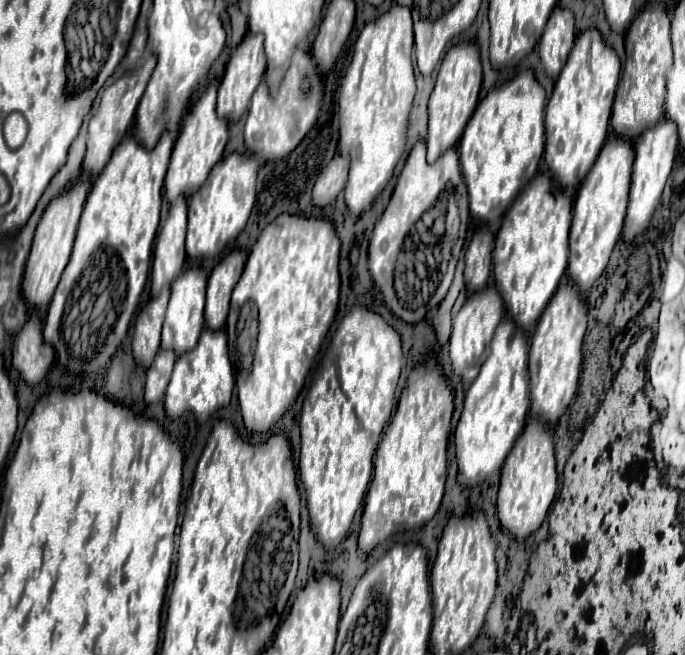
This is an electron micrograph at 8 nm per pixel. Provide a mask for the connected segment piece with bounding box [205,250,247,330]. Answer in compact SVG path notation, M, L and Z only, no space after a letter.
M231 250L213 268L207 280L207 302L205 302L205 326L211 330L221 330L229 312L231 290L235 288L239 274L243 272L247 254L241 250Z

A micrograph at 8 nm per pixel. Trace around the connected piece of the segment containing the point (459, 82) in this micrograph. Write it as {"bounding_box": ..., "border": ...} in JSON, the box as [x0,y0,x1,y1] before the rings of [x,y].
{"bounding_box":[427,42,481,162],"border":[[[471,42],[469,46],[453,46],[447,50],[437,80],[435,88],[431,92],[429,100],[429,134],[427,134],[427,162],[435,162],[443,150],[451,148],[457,144],[457,140],[463,134],[463,128],[473,114],[477,100],[479,100],[479,90],[481,90],[481,62],[479,62],[479,46]]]}

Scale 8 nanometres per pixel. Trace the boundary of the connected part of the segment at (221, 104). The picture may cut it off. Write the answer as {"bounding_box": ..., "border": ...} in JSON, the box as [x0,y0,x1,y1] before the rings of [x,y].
{"bounding_box":[217,36,267,118],"border":[[[247,36],[241,40],[241,44],[235,48],[235,52],[231,52],[229,56],[229,62],[225,66],[225,74],[223,74],[223,80],[221,80],[221,86],[219,86],[219,94],[217,94],[217,114],[223,118],[239,118],[247,106],[249,106],[249,100],[255,92],[255,88],[259,86],[263,74],[265,74],[265,68],[267,68],[267,60],[265,60],[265,52],[263,52],[263,36]]]}

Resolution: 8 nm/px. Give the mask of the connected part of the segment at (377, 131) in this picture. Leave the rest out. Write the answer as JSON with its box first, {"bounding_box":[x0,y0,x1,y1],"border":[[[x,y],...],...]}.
{"bounding_box":[339,4,415,216],"border":[[[393,4],[385,14],[369,22],[355,42],[339,96],[339,152],[351,158],[345,204],[353,216],[365,212],[373,198],[385,188],[405,148],[407,118],[415,96],[411,52],[411,10],[399,4]]]}

